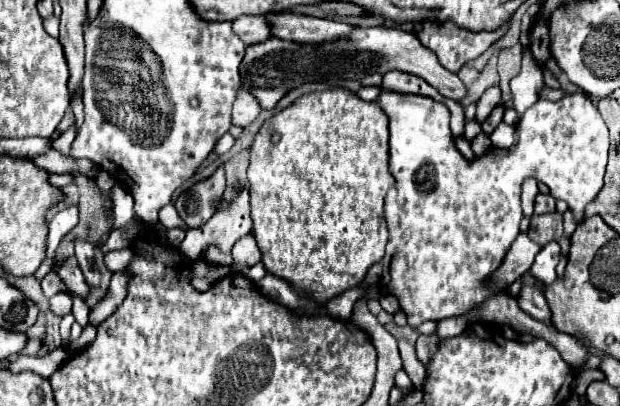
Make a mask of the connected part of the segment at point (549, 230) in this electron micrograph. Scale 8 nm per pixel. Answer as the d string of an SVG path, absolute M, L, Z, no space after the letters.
M545 213L545 215L533 215L529 225L529 239L547 245L549 241L557 239L561 243L561 249L565 253L565 247L569 247L569 237L563 231L563 215L561 213Z

